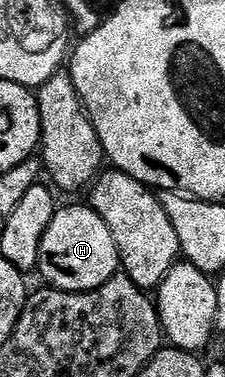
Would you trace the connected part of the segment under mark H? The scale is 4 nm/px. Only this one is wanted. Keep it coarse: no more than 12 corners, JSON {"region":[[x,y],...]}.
{"region":[[86,203],[60,207],[38,275],[62,292],[120,271],[109,226]]}

